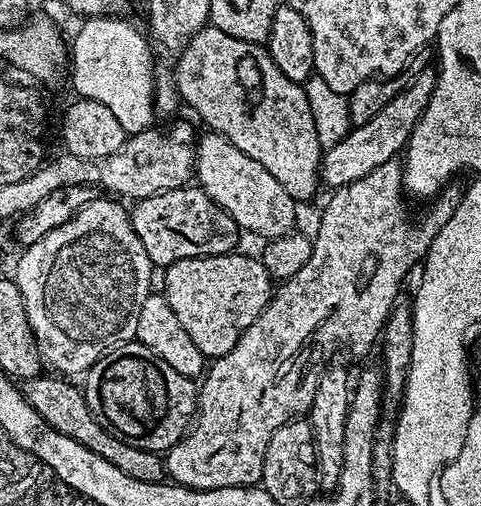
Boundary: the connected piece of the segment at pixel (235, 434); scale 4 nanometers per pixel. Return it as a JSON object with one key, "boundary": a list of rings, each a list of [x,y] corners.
{"boundary":[[[392,160],[381,164],[381,168],[373,168],[373,172],[369,172],[369,176],[361,176],[361,180],[353,180],[353,184],[338,187],[334,191],[335,194],[327,202],[327,207],[323,210],[323,215],[319,218],[319,231],[313,234],[311,243],[311,255],[309,260],[305,260],[305,268],[301,268],[301,272],[297,272],[293,277],[286,279],[282,283],[283,286],[274,291],[271,295],[270,302],[261,312],[261,316],[257,316],[257,320],[253,320],[253,324],[249,324],[249,328],[237,340],[237,344],[225,356],[214,359],[206,367],[205,373],[202,375],[201,381],[197,386],[197,401],[195,403],[195,416],[193,425],[184,434],[183,438],[176,446],[172,446],[165,454],[165,470],[169,475],[172,483],[189,486],[193,490],[216,490],[217,488],[237,488],[238,486],[259,486],[263,481],[263,465],[265,464],[265,448],[269,444],[269,436],[273,436],[273,432],[277,432],[277,428],[281,428],[281,424],[292,421],[300,416],[306,415],[310,411],[313,404],[313,392],[319,383],[318,377],[311,378],[311,369],[314,366],[322,367],[324,365],[323,358],[327,358],[330,354],[335,354],[344,346],[351,354],[363,358],[373,347],[380,341],[380,333],[385,325],[390,312],[397,305],[399,297],[399,285],[407,278],[407,273],[411,269],[418,267],[423,259],[427,256],[427,250],[435,245],[435,237],[437,232],[441,232],[441,228],[445,228],[445,224],[449,221],[449,216],[453,216],[453,212],[457,212],[457,204],[461,204],[463,199],[463,190],[451,190],[452,188],[444,188],[426,203],[427,211],[420,218],[407,218],[407,206],[403,203],[405,199],[405,191],[403,189],[403,167],[398,161]]]}

